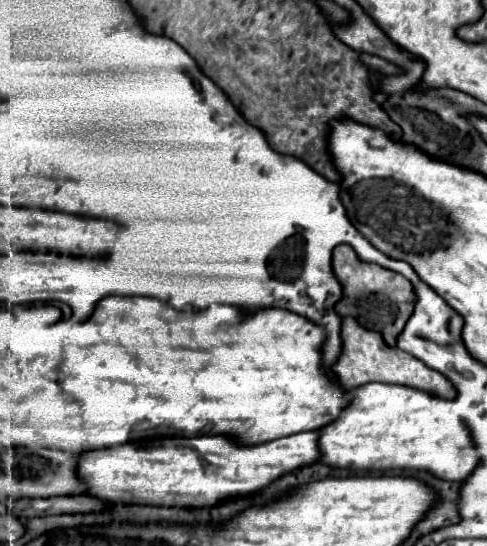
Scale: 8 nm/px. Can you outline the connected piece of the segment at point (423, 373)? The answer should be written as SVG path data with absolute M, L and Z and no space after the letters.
M352 316L342 318L340 336L342 336L342 352L340 352L340 358L332 364L332 372L338 376L338 382L344 390L352 390L368 382L382 382L382 384L400 384L400 386L424 390L444 400L452 400L456 396L456 390L442 374L434 372L424 362L402 354L398 348L390 348L378 332L370 332L362 328Z

